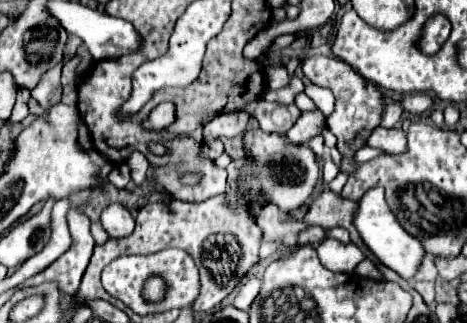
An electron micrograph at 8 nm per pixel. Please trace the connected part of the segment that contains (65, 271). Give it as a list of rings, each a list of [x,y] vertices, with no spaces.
[[[74,210],[68,214],[68,220],[70,220],[70,232],[74,238],[70,250],[64,252],[58,260],[54,260],[54,264],[50,264],[50,268],[44,268],[42,272],[38,272],[38,276],[32,276],[22,286],[38,286],[42,282],[56,280],[62,292],[72,294],[72,296],[78,294],[82,274],[92,256],[94,238],[92,238],[90,220],[86,214]]]

